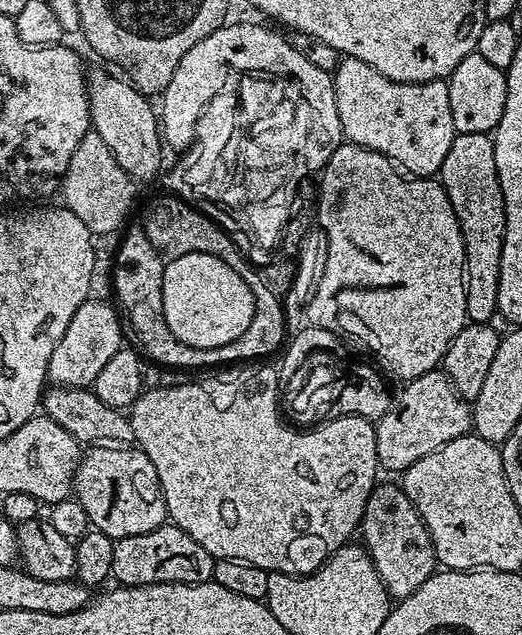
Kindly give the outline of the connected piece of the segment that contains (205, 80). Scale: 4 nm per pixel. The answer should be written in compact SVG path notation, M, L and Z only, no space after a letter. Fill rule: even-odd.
M242 21L239 25L233 25L233 23L221 25L215 33L200 39L200 43L196 43L196 47L192 47L192 51L188 51L188 55L184 55L184 59L180 59L180 63L176 63L176 71L172 71L172 79L168 79L168 87L164 87L164 91L160 94L160 101L162 101L162 109L160 105L160 132L163 142L169 148L171 145L172 148L178 149L177 151L189 149L198 133L200 115L208 107L211 99L219 91L227 88L226 65L230 69L238 69L238 74L233 78L231 86L238 89L238 93L242 93L242 109L238 109L238 117L234 117L234 127L248 133L246 143L252 143L252 161L246 161L246 165L248 167L252 165L252 169L256 173L266 173L268 179L270 179L270 175L276 173L276 177L282 177L282 183L278 183L272 191L284 193L284 189L286 189L288 193L284 193L284 195L293 195L294 180L299 176L309 178L315 172L310 165L310 117L302 117L302 125L298 125L298 117L294 117L294 105L286 105L286 113L282 113L282 105L270 105L270 97L274 97L274 101L282 101L282 93L294 93L294 89L286 89L286 81L258 81L258 77L278 77L278 71L275 69L268 71L266 65L258 67L258 55L262 53L268 59L272 59L274 55L282 53L284 55L284 71L298 77L298 81L302 81L302 89L306 89L306 97L310 97L310 105L314 105L314 125L318 125L318 129L314 129L314 141L322 141L322 145L318 145L318 157L330 157L334 154L335 149L343 144L340 111L336 111L333 76L325 73L320 67L316 67L316 63L308 60L287 38L285 41L276 30L269 29L269 27L274 27L266 25L253 25L250 21ZM246 73L249 77L254 77L254 81L246 81ZM268 147L280 149L280 151L268 151Z

